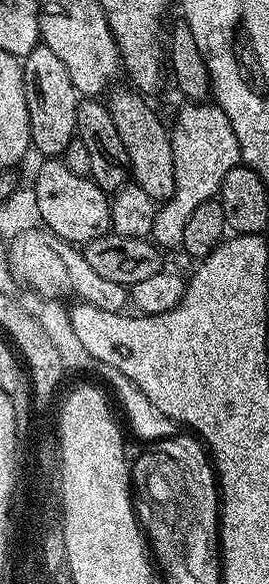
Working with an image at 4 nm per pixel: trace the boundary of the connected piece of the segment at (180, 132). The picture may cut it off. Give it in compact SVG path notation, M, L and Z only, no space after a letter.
M183 104L175 118L175 127L170 127L171 148L173 150L173 180L175 191L166 202L156 209L150 239L156 246L170 252L179 248L189 216L201 204L218 195L221 180L229 173L229 168L240 165L237 132L229 124L215 126L219 122L218 109L207 104Z

